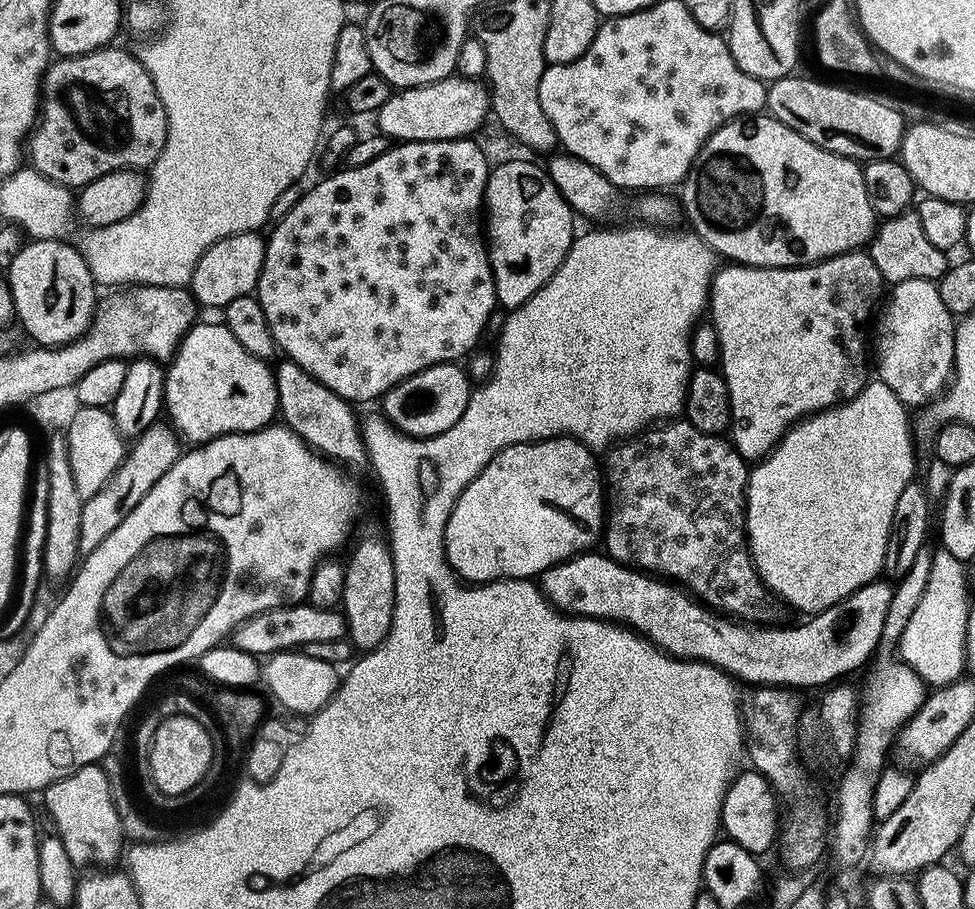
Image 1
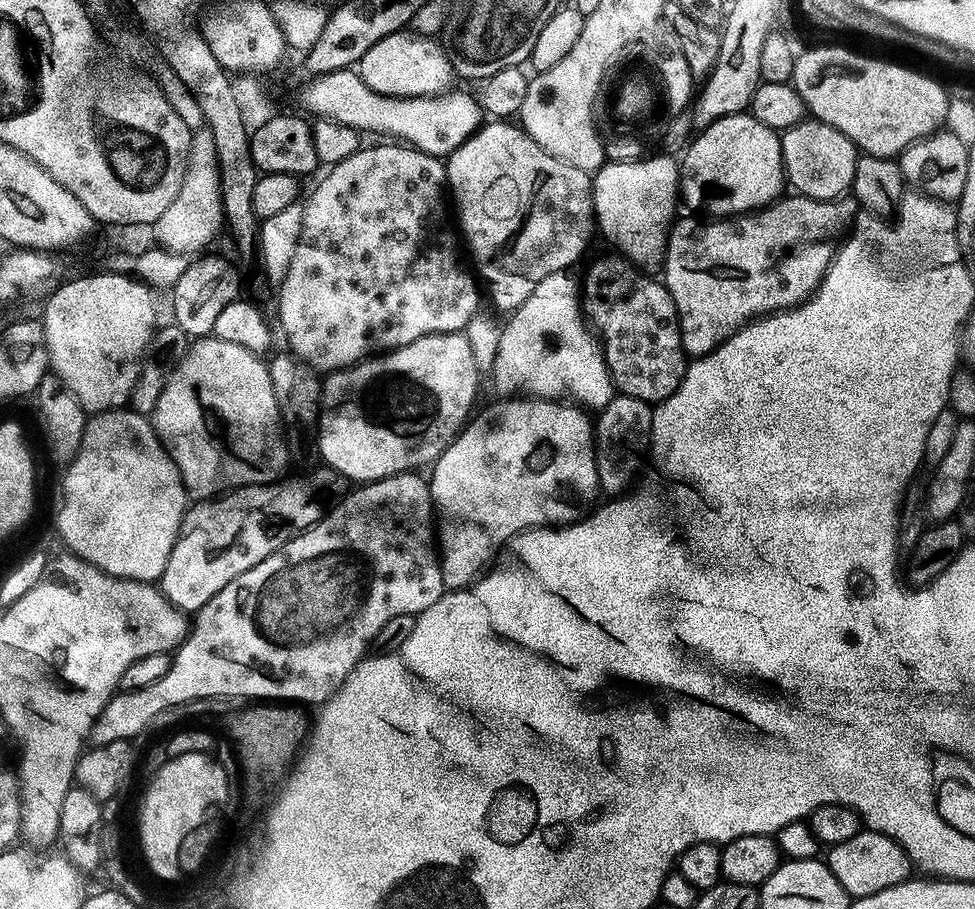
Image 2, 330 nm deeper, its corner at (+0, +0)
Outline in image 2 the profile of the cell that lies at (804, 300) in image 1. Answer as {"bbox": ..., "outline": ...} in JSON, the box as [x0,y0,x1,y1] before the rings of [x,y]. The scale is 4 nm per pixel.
{"bbox":[662,194,858,358],"outline":[[[799,194],[791,195],[792,196],[785,195],[783,198],[777,200],[775,204],[769,204],[767,208],[762,208],[742,216],[716,218],[711,222],[705,222],[700,218],[692,218],[696,220],[683,220],[683,218],[680,218],[673,223],[672,230],[668,234],[668,249],[664,255],[662,282],[670,290],[670,298],[674,298],[674,306],[676,307],[678,318],[680,319],[682,346],[689,357],[699,358],[707,356],[708,353],[713,352],[719,344],[727,342],[737,330],[746,324],[751,324],[753,320],[759,317],[767,316],[773,312],[784,312],[787,308],[795,308],[796,305],[803,304],[804,301],[815,292],[821,280],[824,279],[826,270],[830,266],[832,257],[836,254],[836,249],[841,243],[842,237],[849,231],[850,225],[855,221],[858,215],[858,205],[855,199],[852,198],[815,200],[809,196]]]}

